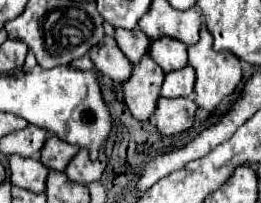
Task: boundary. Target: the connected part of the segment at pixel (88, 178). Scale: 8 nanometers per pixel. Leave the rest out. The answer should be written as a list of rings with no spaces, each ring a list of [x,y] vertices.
[[[81,149],[81,151],[71,159],[71,163],[67,165],[65,173],[67,173],[69,179],[87,185],[87,183],[91,183],[91,181],[97,181],[97,179],[103,175],[105,165],[107,165],[107,155],[105,155],[103,151],[99,153],[97,161],[91,161],[89,151],[87,151],[87,149]]]

